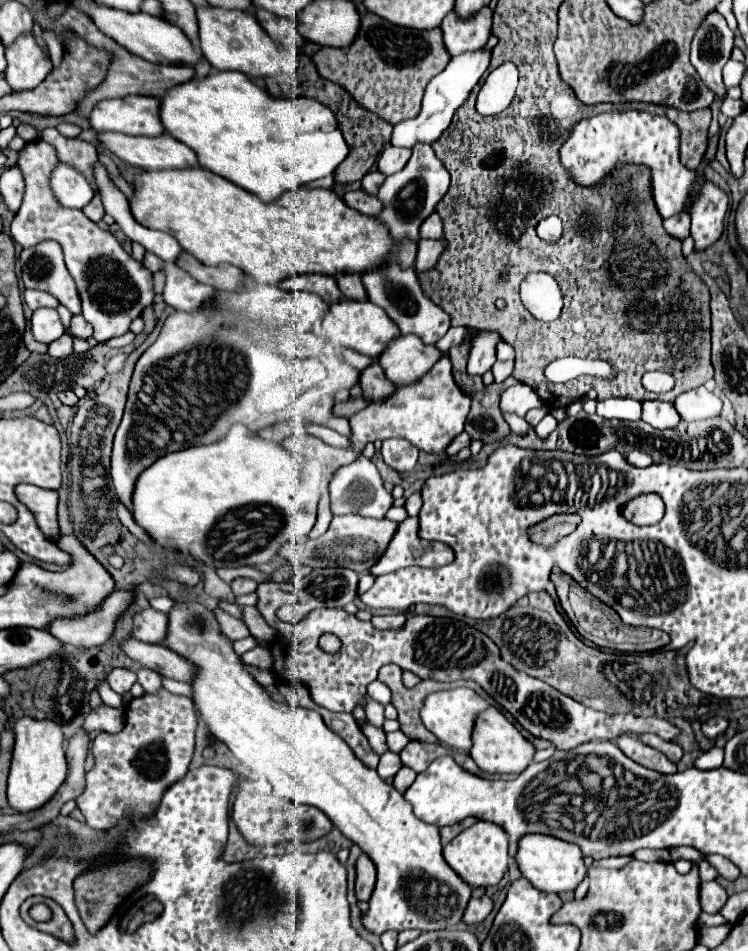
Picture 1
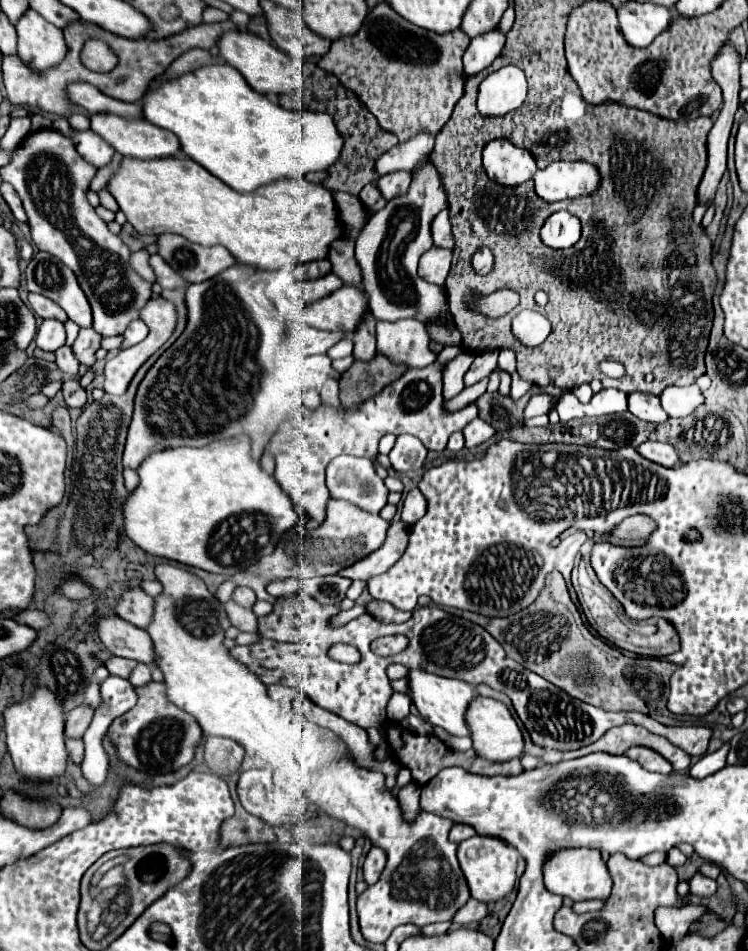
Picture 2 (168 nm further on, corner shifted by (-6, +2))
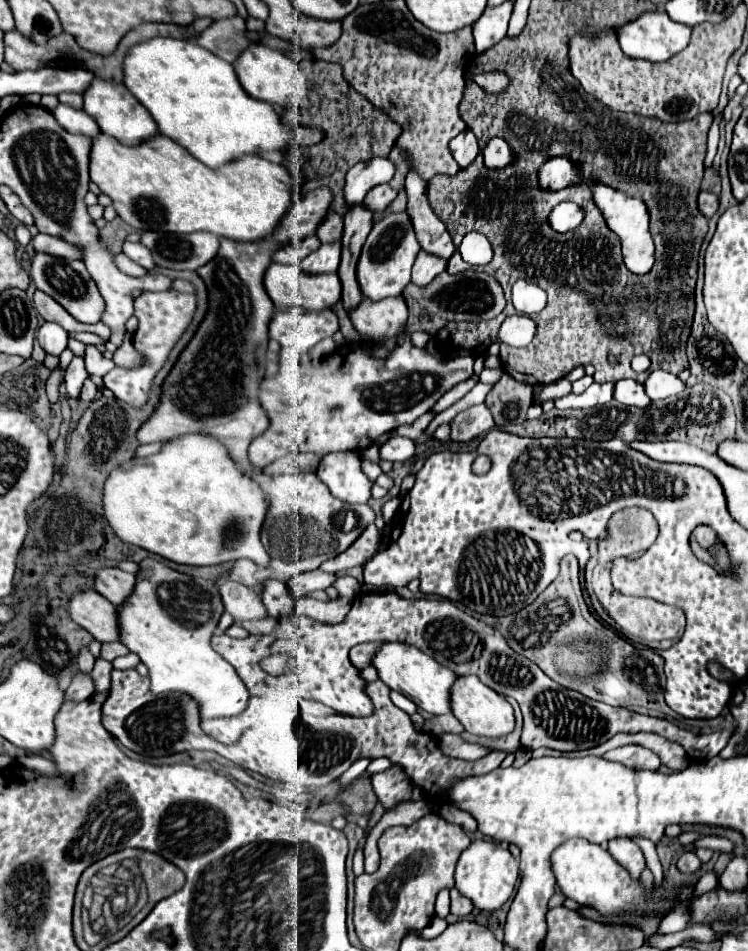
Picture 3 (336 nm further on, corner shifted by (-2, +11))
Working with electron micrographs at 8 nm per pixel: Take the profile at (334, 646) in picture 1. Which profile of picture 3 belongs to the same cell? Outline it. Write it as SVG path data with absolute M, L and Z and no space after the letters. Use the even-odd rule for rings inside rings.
M381 641L355 645L355 647L349 651L349 659L351 659L351 663L353 663L357 669L365 669L365 667L369 667L371 661L373 661L373 655L377 653L377 649L379 649L381 645L383 645Z

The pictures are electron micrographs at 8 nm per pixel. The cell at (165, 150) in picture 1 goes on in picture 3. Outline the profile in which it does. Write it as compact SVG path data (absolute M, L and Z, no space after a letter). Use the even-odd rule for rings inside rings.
M95 77L89 89L85 91L83 99L85 99L85 113L97 121L103 133L115 137L119 143L135 147L159 133L159 127L151 117L151 113L143 109L143 105L127 91L125 85L109 85L109 81L99 81L99 77Z

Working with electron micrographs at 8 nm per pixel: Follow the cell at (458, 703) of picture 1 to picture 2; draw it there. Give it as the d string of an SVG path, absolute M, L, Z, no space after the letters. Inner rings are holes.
M413 668L407 672L407 680L409 680L409 696L417 706L421 718L431 722L433 726L441 726L453 736L469 736L469 728L463 720L463 714L471 698L475 696L475 688L471 684L453 678L443 678L437 674L427 674L425 670L413 670Z

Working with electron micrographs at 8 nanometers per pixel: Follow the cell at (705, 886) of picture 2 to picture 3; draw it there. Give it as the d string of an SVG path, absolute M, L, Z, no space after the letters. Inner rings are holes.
M683 851L677 859L677 869L681 873L695 873L699 867L701 867L701 861L693 851Z

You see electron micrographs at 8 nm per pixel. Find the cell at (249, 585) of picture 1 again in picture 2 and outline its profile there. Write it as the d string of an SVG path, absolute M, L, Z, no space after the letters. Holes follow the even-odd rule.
M237 588L231 598L233 598L239 606L243 606L243 608L247 608L247 610L251 610L253 604L255 604L255 592L253 592L251 588Z

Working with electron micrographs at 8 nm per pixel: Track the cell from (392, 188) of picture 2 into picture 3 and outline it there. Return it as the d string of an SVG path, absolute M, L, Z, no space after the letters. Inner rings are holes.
M383 183L383 185L375 185L367 195L365 195L365 205L371 209L371 211L385 211L389 207L389 203L397 197L397 191L389 185L389 183Z

